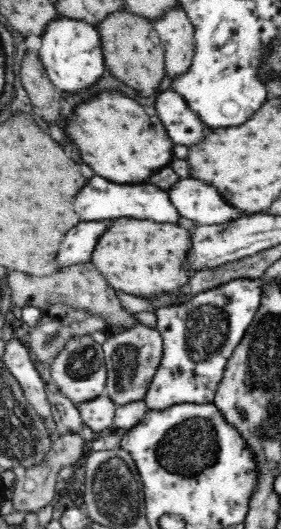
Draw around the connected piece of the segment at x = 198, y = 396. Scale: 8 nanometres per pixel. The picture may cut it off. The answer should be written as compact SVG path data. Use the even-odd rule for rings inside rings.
M233 279L195 295L190 301L181 301L155 311L157 331L163 341L163 356L145 395L149 411L162 411L177 403L212 404L231 355L244 339L258 313L262 296L258 280Z

